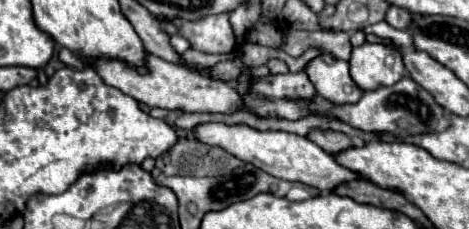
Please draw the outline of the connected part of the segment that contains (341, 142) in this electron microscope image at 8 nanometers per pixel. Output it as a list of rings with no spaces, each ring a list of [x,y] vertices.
[[[311,131],[311,135],[307,135],[307,137],[331,155],[337,155],[337,153],[347,151],[347,149],[353,147],[353,143],[347,135],[335,133],[335,131]]]

